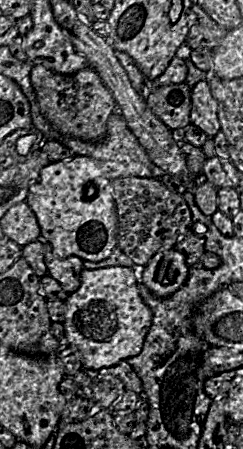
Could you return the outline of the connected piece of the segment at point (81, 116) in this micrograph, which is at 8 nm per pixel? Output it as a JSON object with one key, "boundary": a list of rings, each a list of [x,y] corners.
{"boundary":[[[33,64],[31,82],[41,114],[57,132],[92,143],[105,138],[107,120],[118,107],[112,93],[92,67],[88,65],[73,74],[60,74],[43,65]]]}

